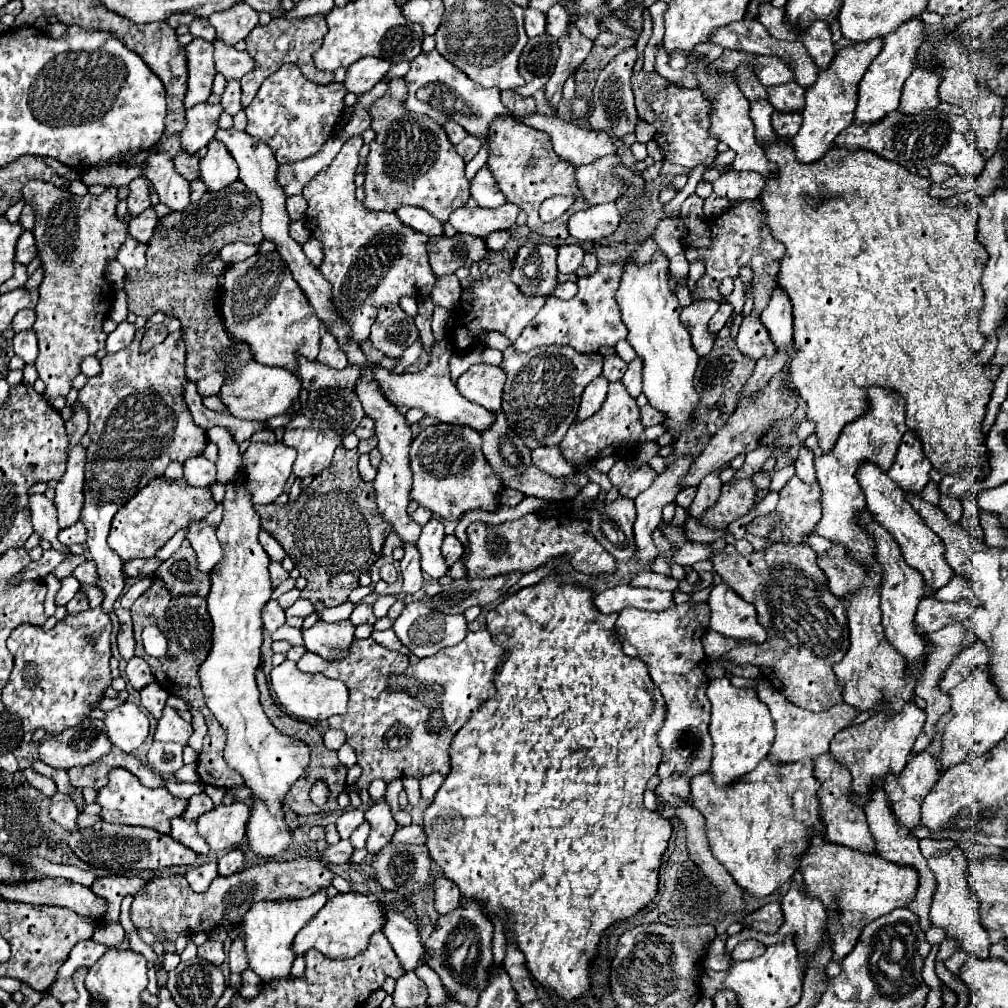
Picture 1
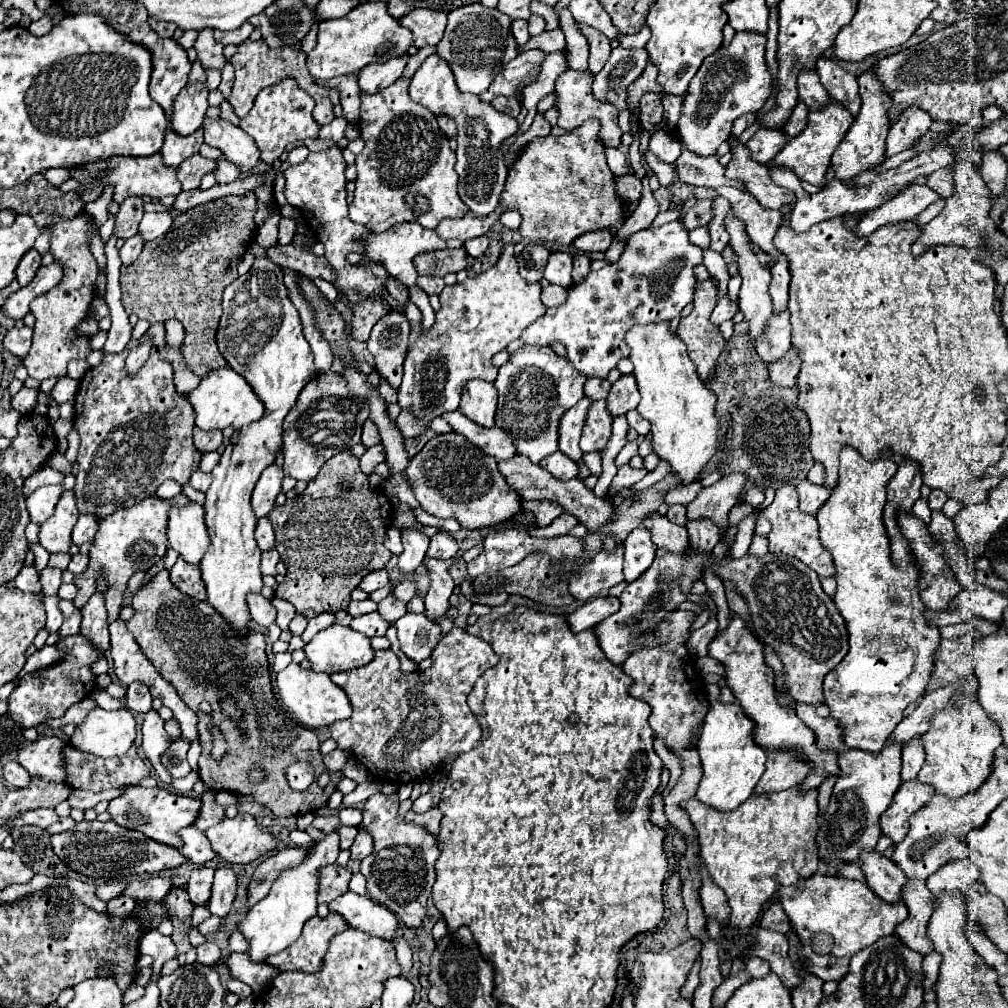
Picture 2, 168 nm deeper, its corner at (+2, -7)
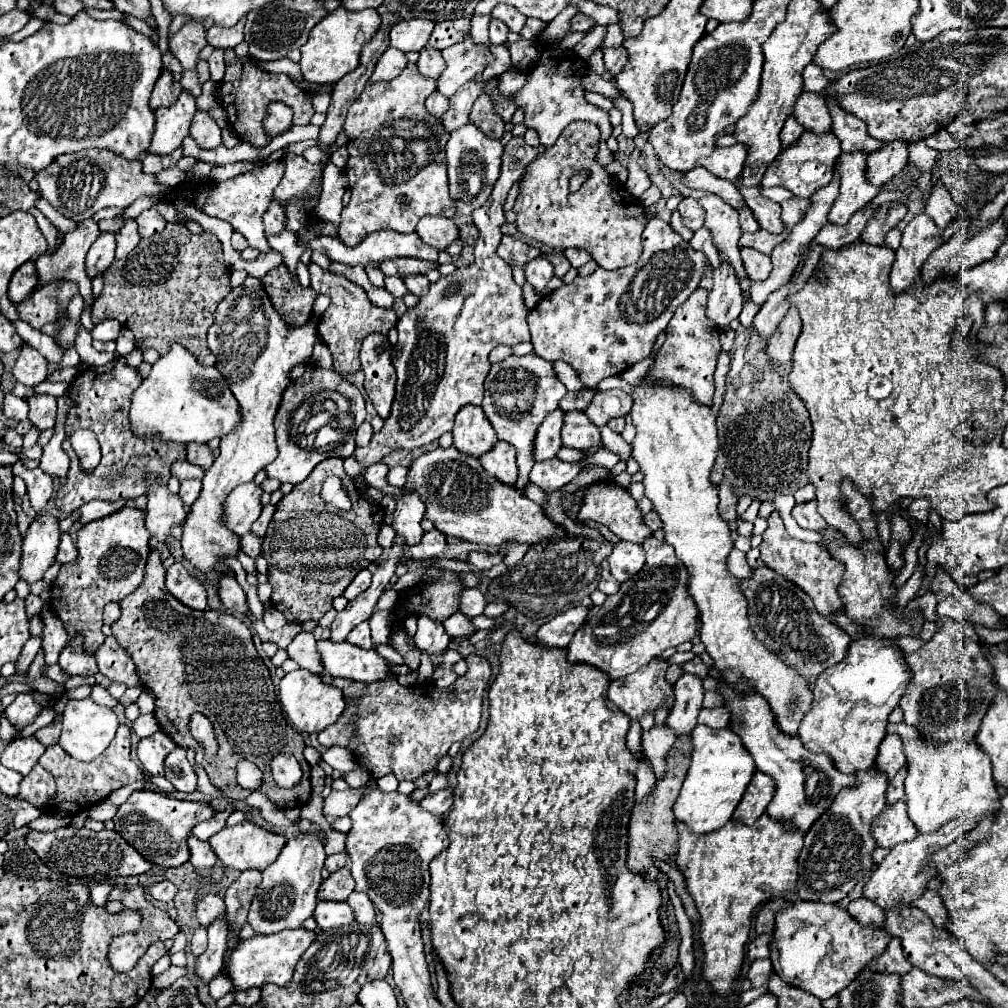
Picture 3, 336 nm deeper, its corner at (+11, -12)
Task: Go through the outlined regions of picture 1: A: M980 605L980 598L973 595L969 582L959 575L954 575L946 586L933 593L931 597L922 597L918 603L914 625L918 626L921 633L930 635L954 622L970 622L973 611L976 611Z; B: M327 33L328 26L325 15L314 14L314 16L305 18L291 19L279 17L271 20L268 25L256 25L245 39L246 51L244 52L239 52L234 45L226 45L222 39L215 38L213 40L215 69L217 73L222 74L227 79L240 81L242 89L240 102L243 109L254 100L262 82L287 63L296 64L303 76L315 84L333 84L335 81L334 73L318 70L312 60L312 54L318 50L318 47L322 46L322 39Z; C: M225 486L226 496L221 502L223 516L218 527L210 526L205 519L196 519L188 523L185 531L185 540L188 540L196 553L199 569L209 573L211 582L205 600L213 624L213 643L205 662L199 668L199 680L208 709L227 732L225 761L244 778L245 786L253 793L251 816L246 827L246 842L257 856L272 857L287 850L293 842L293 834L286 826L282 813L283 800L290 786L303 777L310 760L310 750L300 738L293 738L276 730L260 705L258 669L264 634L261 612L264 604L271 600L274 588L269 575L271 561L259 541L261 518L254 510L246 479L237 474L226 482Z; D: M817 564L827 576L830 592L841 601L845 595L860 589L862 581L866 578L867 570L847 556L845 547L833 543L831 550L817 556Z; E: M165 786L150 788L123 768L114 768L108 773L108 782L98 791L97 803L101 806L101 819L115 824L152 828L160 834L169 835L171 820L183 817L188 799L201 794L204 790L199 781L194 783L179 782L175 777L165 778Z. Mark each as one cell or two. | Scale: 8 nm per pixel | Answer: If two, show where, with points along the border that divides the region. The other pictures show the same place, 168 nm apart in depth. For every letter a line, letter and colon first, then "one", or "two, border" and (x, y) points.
A: two, border (932, 595), (942, 601), (961, 600), (966, 596), (973, 596)
B: two, border (244, 51), (253, 60), (254, 68), (246, 73), (240, 81)
C: two, border (215, 527), (214, 532), (221, 548), (221, 555), (210, 573)
D: one
E: two, border (163, 787), (177, 797), (183, 797), (187, 800)

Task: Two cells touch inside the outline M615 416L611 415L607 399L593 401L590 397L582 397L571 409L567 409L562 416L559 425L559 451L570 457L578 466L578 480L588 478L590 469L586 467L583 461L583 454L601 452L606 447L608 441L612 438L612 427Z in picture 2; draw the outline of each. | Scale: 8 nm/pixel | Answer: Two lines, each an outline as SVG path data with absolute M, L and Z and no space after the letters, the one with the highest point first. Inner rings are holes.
M582 397L571 409L567 409L566 413L562 416L559 425L559 451L564 455L570 457L578 466L578 480L588 478L590 476L590 469L586 467L583 461L583 453L580 450L579 439L581 439L582 428L586 423L586 418L589 409L593 403L590 397Z
M607 399L593 401L579 439L583 454L604 450L612 438L614 419L615 416L608 409Z

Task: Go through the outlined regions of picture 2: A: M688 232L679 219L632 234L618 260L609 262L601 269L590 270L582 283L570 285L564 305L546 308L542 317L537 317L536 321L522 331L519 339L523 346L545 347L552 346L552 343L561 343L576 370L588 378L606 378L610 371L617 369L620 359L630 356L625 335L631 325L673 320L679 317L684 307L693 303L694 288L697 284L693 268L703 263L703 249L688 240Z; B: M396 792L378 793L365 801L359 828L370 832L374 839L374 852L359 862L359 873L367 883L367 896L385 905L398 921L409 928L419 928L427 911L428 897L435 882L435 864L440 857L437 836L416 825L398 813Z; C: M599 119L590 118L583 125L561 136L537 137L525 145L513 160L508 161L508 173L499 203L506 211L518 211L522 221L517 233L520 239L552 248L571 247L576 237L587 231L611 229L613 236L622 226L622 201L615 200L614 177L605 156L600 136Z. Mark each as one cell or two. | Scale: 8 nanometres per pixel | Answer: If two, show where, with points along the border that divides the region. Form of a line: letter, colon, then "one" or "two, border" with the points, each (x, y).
A: one
B: one
C: one

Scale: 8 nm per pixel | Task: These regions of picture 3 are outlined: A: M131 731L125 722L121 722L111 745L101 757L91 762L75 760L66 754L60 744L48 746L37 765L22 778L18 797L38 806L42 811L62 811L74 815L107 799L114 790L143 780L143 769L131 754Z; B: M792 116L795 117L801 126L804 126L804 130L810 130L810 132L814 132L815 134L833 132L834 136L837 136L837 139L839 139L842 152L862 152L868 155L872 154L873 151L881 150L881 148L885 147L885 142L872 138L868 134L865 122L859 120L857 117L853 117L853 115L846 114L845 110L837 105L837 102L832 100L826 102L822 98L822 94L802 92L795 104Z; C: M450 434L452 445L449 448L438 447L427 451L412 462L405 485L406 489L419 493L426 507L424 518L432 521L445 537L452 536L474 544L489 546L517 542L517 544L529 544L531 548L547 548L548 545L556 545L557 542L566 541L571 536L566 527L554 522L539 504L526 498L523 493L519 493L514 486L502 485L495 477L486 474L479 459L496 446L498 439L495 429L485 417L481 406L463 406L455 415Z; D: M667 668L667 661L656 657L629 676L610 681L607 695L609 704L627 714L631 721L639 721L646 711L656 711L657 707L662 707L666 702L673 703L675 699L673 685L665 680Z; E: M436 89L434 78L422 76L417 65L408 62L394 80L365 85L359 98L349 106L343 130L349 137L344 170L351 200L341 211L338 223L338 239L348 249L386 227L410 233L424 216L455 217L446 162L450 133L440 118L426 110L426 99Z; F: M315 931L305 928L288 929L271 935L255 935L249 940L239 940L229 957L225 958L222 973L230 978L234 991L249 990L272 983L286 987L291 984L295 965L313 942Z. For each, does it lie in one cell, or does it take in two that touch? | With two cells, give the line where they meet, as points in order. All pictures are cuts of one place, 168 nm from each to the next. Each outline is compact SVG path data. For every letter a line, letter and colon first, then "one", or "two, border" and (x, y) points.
A: two, border (37, 763), (40, 763), (50, 773), (55, 787), (53, 795), (42, 809)
B: two, border (827, 102), (830, 117), (832, 131)
C: two, border (452, 444), (460, 452), (478, 459)
D: one
E: one
F: one

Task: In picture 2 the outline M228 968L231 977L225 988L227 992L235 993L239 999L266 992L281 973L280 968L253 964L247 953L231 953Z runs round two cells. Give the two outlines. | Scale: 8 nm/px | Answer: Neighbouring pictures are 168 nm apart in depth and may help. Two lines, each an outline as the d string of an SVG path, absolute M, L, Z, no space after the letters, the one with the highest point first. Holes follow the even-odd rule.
M231 953L228 968L230 976L249 985L255 995L269 990L274 979L281 973L280 968L253 964L249 961L247 953Z
M230 977L230 979L228 979L225 988L227 992L235 993L239 999L249 997L250 994L253 994L252 989L249 987L249 985L246 985L246 983L234 977Z

